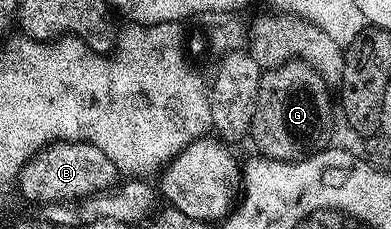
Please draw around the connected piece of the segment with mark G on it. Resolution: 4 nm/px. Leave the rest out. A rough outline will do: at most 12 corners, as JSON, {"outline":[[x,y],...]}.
{"outline":[[298,57],[264,70],[249,132],[264,159],[324,150],[329,85]]}

